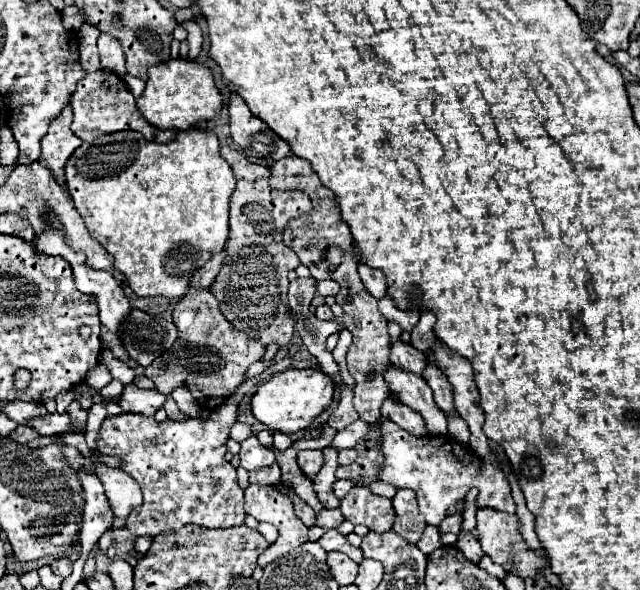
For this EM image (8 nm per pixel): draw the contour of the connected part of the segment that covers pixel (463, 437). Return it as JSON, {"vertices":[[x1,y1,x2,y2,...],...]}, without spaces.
{"vertices":[[449,416,449,434,455,442,467,444,469,442,469,428,461,416]]}

